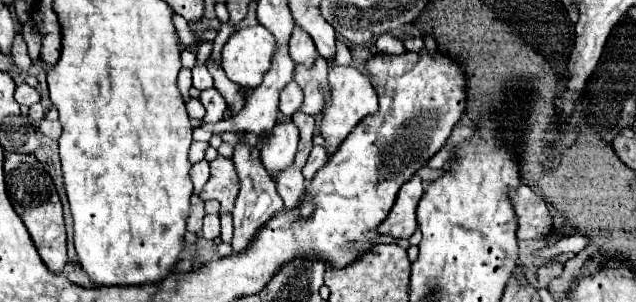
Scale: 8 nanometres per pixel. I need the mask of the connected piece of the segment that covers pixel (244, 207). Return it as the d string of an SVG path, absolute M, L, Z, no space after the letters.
M237 145L235 153L233 153L233 163L241 181L241 191L237 195L235 201L235 209L233 209L233 251L239 253L243 251L249 241L255 237L255 233L265 225L265 221L269 221L277 211L283 209L283 199L279 197L277 189L275 189L275 181L271 179L271 175L263 169L263 163L259 159L259 149L257 147L247 147L247 145Z

